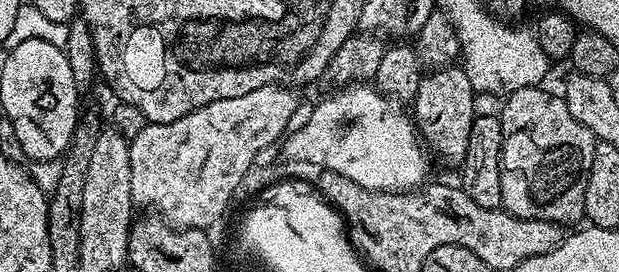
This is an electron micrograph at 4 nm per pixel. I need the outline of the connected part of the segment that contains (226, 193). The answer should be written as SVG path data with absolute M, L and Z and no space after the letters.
M276 85L273 87L262 87L261 89L253 89L253 93L245 93L241 97L229 97L228 99L218 99L217 101L213 101L209 105L205 105L201 109L197 109L193 113L189 113L185 117L181 117L177 121L169 121L168 123L148 123L146 127L141 129L141 133L137 133L137 137L135 139L130 140L131 148L129 149L129 173L133 173L133 185L131 186L131 202L132 204L138 205L139 203L143 207L143 209L154 209L162 218L166 219L168 224L171 225L190 225L192 227L197 227L200 229L208 229L210 227L216 226L220 222L219 218L222 217L223 214L227 211L227 206L232 206L234 190L237 189L237 185L241 184L242 177L245 176L245 173L249 169L249 165L253 165L255 162L255 156L257 155L259 150L263 150L266 147L270 147L280 142L288 134L287 126L289 125L289 117L293 117L293 113L297 109L297 105L300 103L300 96L295 96L296 92L292 90L292 88L284 87L282 85Z

